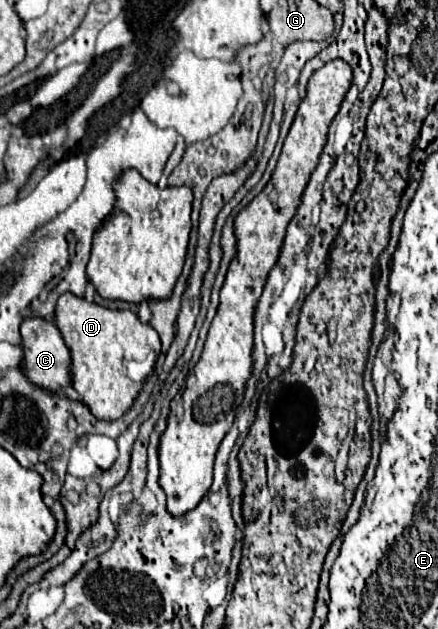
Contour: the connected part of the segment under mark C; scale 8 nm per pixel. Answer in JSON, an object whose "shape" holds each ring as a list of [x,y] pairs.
{"shape":[[[33,317],[25,319],[21,323],[21,349],[23,349],[23,363],[25,363],[25,375],[31,383],[49,389],[49,391],[61,391],[73,385],[73,361],[71,351],[65,345],[57,325],[53,321]]]}

